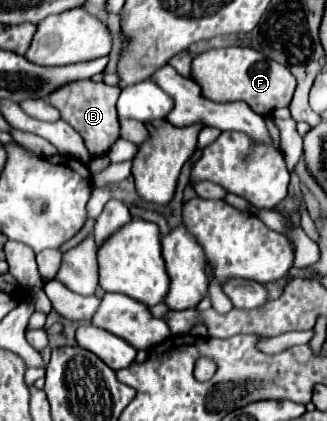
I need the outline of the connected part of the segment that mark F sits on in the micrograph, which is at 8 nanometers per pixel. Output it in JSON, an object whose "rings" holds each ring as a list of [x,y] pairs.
{"rings":[[[220,48],[220,50],[208,50],[198,54],[192,60],[192,74],[194,80],[202,86],[204,96],[214,102],[236,102],[244,100],[252,110],[266,116],[272,114],[274,108],[288,106],[296,88],[296,78],[286,66],[280,66],[278,62],[266,58],[264,54],[252,50],[252,48]]]}

